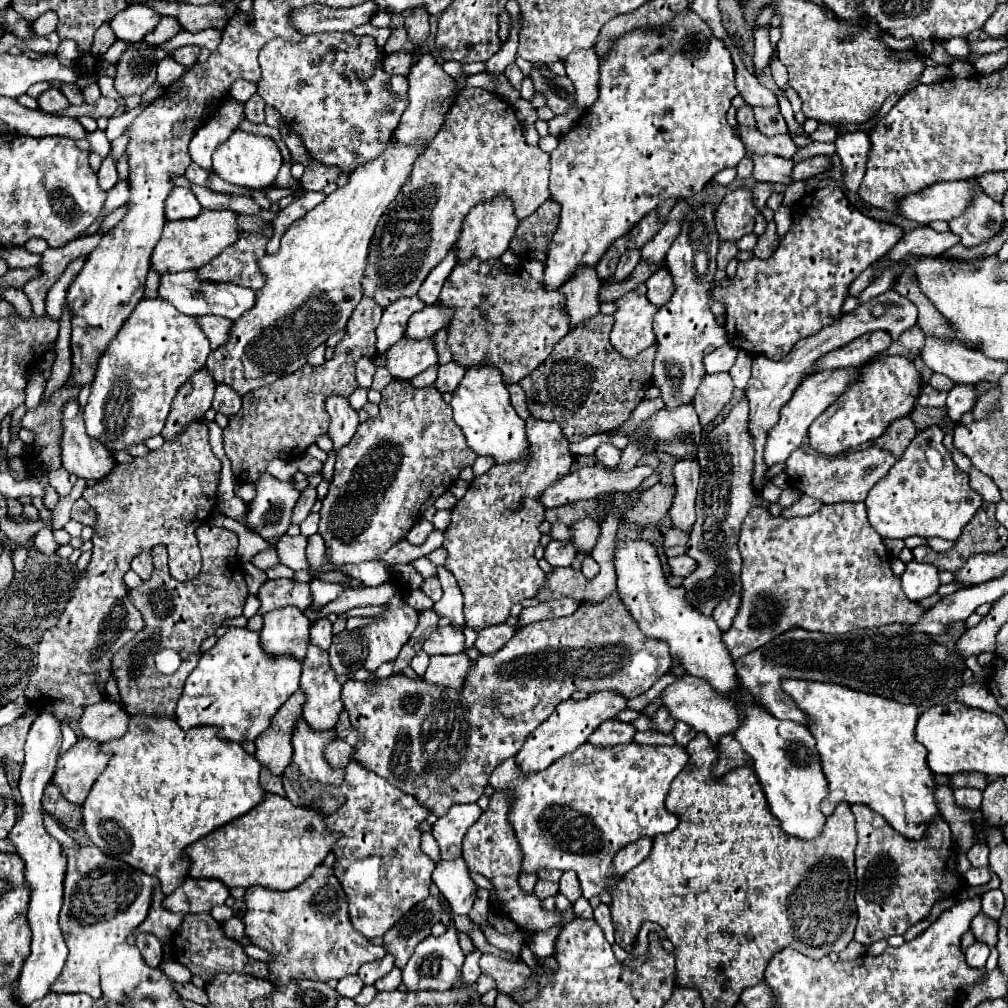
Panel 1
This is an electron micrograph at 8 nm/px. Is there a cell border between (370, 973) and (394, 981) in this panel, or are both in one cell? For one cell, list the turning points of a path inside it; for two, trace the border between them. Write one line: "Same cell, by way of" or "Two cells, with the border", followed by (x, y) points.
Two cells, with the border (374, 985), (380, 978), (383, 978), (384, 976), (386, 976), (386, 974), (389, 974), (395, 967)

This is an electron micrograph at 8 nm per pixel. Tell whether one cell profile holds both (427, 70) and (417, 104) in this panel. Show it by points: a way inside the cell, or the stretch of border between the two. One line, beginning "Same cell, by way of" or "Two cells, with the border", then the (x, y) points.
Same cell, by way of (421, 92)

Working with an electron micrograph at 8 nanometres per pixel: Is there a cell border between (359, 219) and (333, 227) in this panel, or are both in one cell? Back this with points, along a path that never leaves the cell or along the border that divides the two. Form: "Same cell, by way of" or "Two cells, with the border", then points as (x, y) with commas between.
Same cell, by way of (346, 223)

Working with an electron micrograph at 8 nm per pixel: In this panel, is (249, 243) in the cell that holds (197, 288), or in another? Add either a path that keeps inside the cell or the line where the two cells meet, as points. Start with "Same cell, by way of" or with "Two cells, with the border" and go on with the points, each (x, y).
Two cells, with the border (197, 270), (198, 276), (200, 278), (206, 279), (207, 281), (231, 282), (232, 284), (237, 284), (238, 286), (251, 288), (255, 291)

